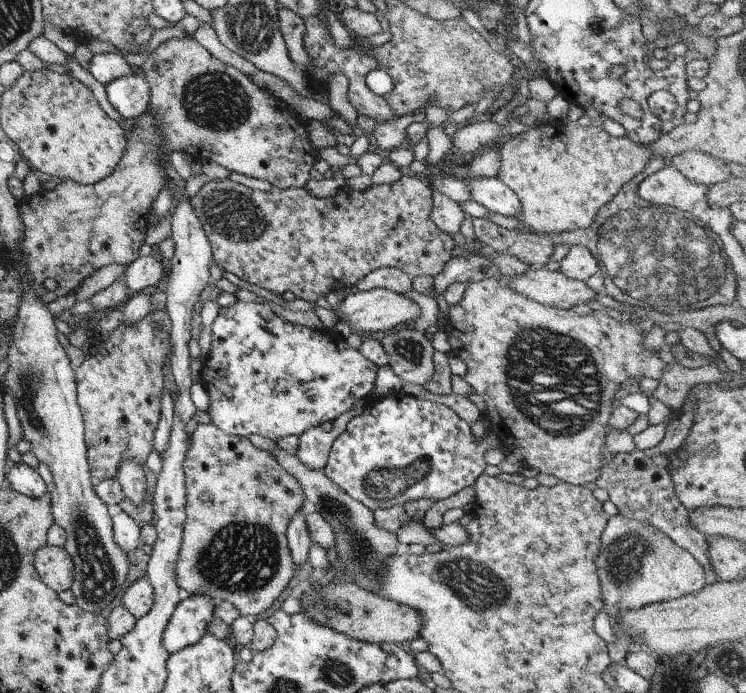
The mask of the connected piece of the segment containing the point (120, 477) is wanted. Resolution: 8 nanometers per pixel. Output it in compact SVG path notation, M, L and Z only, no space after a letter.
M123 460L114 476L121 487L124 498L127 498L135 506L143 504L143 500L145 500L146 480L144 469L145 467L137 464L135 460Z

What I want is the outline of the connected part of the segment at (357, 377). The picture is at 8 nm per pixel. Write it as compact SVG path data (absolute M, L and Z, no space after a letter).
M235 300L230 306L221 306L211 324L209 358L207 358L205 366L200 369L200 383L203 386L203 390L210 396L208 414L213 426L228 435L247 437L249 434L260 434L263 438L269 438L269 440L276 442L280 438L285 438L289 435L301 436L307 428L317 428L325 422L333 422L339 415L347 412L355 402L365 398L372 392L377 369L378 367L373 362L369 362L358 349L353 349L346 342L341 341L341 335L331 329L313 330L299 324L291 324L284 321L271 310L271 306L267 301L255 304L255 302L246 303L241 300Z

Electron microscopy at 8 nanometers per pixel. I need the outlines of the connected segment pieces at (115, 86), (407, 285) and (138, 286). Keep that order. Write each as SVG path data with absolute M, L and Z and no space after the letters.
M127 74L104 86L107 101L125 120L137 118L148 108L149 85L141 74Z
M381 267L360 278L355 285L358 291L387 288L391 292L403 294L412 289L411 279L405 272L401 272L399 268Z
M142 252L125 268L121 278L126 283L129 293L139 293L143 288L151 288L161 280L161 264L149 253Z

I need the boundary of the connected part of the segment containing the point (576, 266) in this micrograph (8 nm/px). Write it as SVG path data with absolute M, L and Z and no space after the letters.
M582 244L571 245L568 252L559 260L558 271L570 279L584 282L597 272L597 261Z

